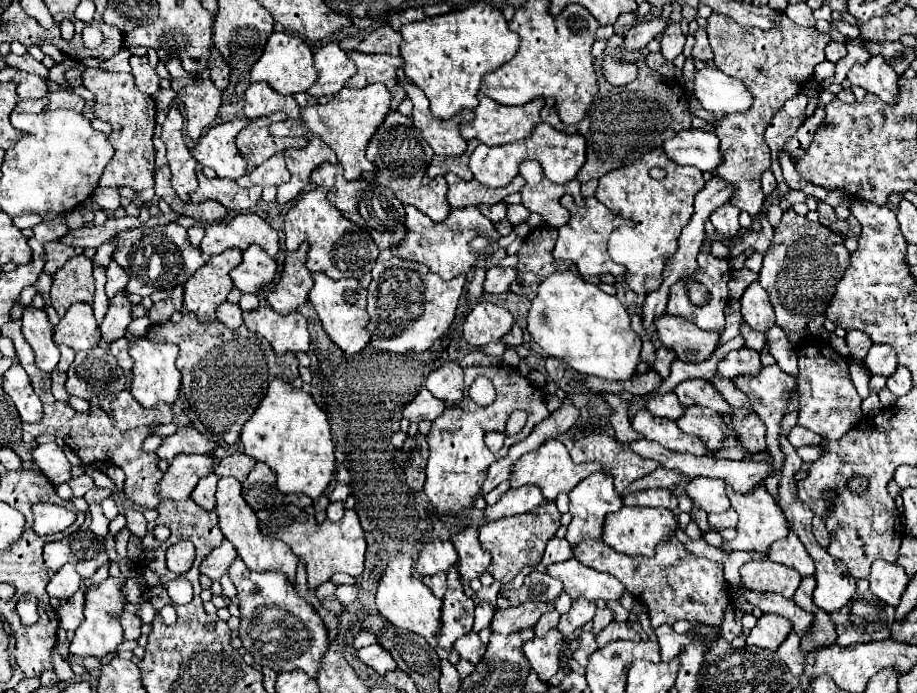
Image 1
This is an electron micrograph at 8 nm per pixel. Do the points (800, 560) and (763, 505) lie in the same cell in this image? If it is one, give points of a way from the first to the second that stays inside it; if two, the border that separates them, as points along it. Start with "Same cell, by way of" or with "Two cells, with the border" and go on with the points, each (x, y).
Two cells, with the border (767, 557), (768, 553), (770, 552), (771, 546), (776, 541), (778, 541), (778, 539), (783, 539), (784, 537), (787, 537), (790, 534), (791, 530)

